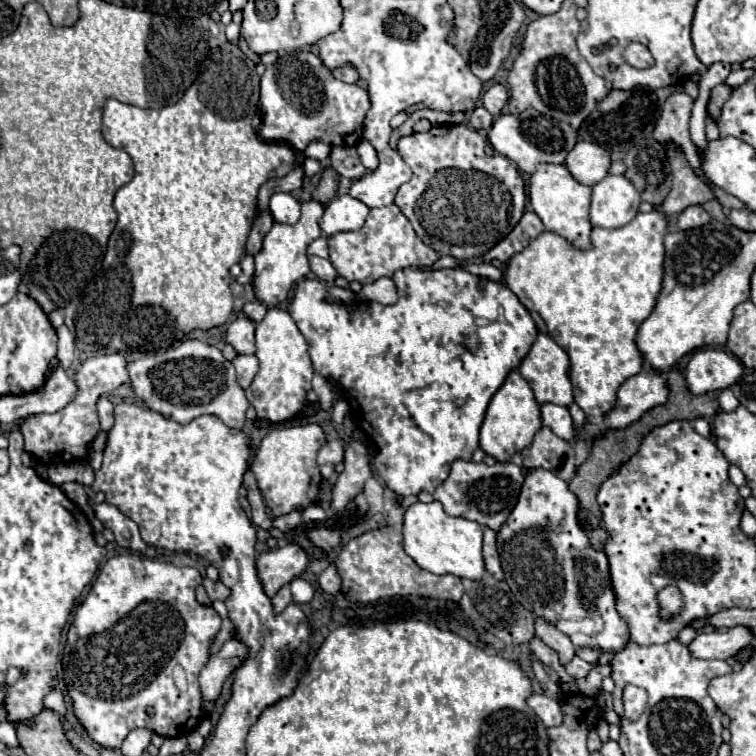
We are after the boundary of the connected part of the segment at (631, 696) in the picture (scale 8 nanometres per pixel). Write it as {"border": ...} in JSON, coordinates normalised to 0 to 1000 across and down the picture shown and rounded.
{"border":[[[828,907],[825,910],[825,947],[828,952],[839,955],[847,950],[857,929],[857,915],[844,907]]]}

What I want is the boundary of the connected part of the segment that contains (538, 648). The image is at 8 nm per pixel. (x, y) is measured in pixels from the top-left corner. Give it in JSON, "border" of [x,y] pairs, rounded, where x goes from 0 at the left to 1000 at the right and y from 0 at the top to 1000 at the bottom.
{"border":[[[704,844],[704,847],[701,847],[701,857],[704,857],[706,868],[709,868],[717,878],[722,878],[722,881],[728,881],[728,884],[733,884],[733,886],[741,892],[741,897],[743,897],[746,884],[743,884],[743,878],[741,878],[741,873],[738,873],[735,860],[725,857],[720,849],[714,849],[714,844]]]}

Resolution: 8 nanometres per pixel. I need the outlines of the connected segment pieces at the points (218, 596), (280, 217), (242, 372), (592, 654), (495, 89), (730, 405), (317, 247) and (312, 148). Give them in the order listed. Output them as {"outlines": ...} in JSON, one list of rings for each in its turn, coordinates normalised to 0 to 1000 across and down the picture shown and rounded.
{"outlines":[[[[270,765],[267,775],[272,778],[272,786],[275,786],[278,794],[299,794],[304,788],[304,780],[291,767],[288,770],[280,770],[280,767]]],[[[365,254],[357,262],[357,283],[365,294],[392,296],[397,288],[397,265],[392,265],[386,257]]],[[[315,468],[310,474],[310,484],[312,484],[312,492],[315,492],[315,508],[320,513],[328,513],[341,492],[341,474],[339,468]]],[[[772,854],[772,857],[762,857],[762,868],[772,870],[772,873],[775,873],[775,876],[780,876],[780,878],[788,878],[788,876],[791,876],[791,870],[796,868],[796,860]]],[[[653,111],[648,114],[640,124],[638,124],[638,135],[640,143],[651,151],[651,153],[661,153],[661,148],[667,146],[669,135],[672,135],[672,116],[667,111]]],[[[955,516],[952,524],[950,524],[950,534],[952,534],[952,540],[955,540],[958,545],[968,545],[968,542],[974,542],[974,540],[979,537],[979,532],[976,532],[976,526],[968,521],[968,516]]],[[[423,312],[407,325],[407,336],[418,336],[426,341],[434,341],[434,312]]],[[[415,187],[407,192],[407,194],[402,200],[402,205],[406,209],[414,209],[421,213],[427,213],[431,210],[437,201],[438,201],[438,193],[434,190],[430,190],[423,187]]]]}

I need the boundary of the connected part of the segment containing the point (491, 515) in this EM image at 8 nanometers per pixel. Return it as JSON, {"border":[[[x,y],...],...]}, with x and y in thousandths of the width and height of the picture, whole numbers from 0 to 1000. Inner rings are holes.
{"border":[[[603,608],[590,638],[574,648],[574,661],[585,664],[593,683],[611,683],[659,704],[683,667],[690,638],[693,624],[677,611],[656,611],[653,616],[643,616],[622,608]]]}

